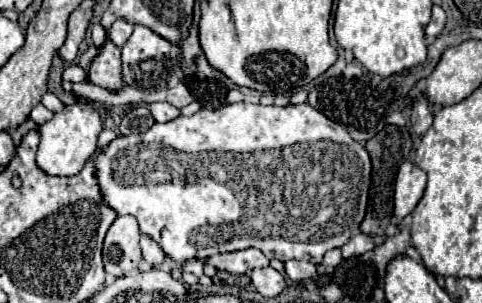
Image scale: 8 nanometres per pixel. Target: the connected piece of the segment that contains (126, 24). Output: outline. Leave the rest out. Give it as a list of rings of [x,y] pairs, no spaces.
[[[118,19],[118,21],[110,27],[110,31],[108,31],[108,39],[110,39],[116,47],[122,47],[122,45],[128,41],[128,37],[132,35],[132,31],[134,31],[134,25],[132,25],[130,21]]]

